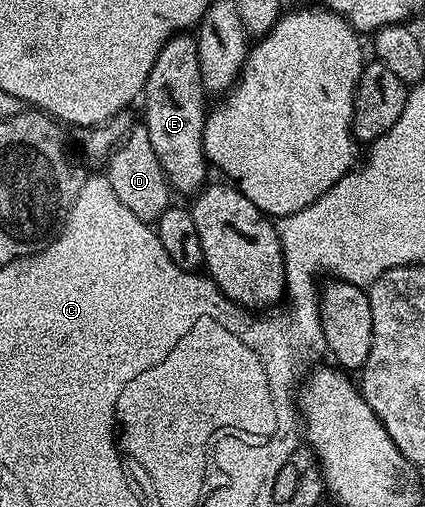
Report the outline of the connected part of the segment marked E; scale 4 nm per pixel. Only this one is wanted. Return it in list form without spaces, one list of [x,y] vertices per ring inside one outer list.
[[[188,32],[170,37],[157,52],[155,67],[147,75],[143,90],[145,118],[143,124],[149,132],[155,159],[163,167],[163,175],[169,181],[174,194],[193,195],[206,184],[205,169],[205,118],[207,116],[207,94],[201,82],[199,51],[196,36]]]

